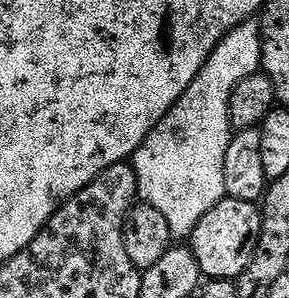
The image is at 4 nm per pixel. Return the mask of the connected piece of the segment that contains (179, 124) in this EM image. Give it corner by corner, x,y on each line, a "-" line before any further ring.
240,34
222,37
222,43
215,47
205,67
174,106
168,124
132,158
141,192
146,192
145,200
164,214
174,239
189,238
204,215
227,196
226,165
232,136
229,103
237,85
261,70
259,34

